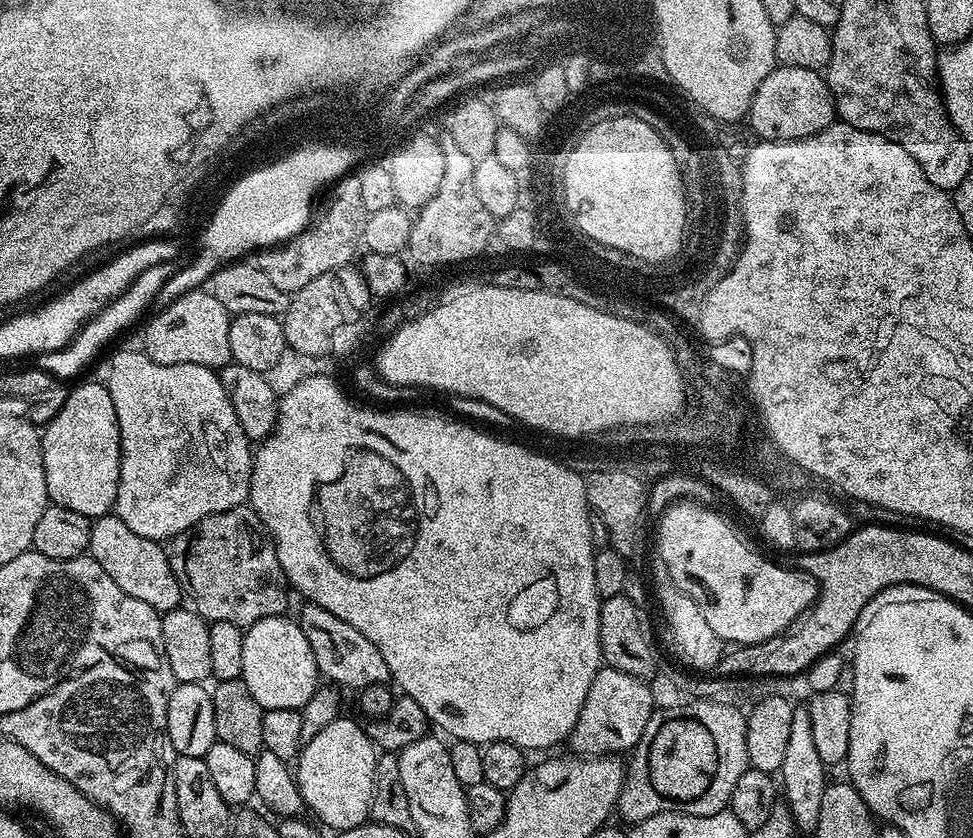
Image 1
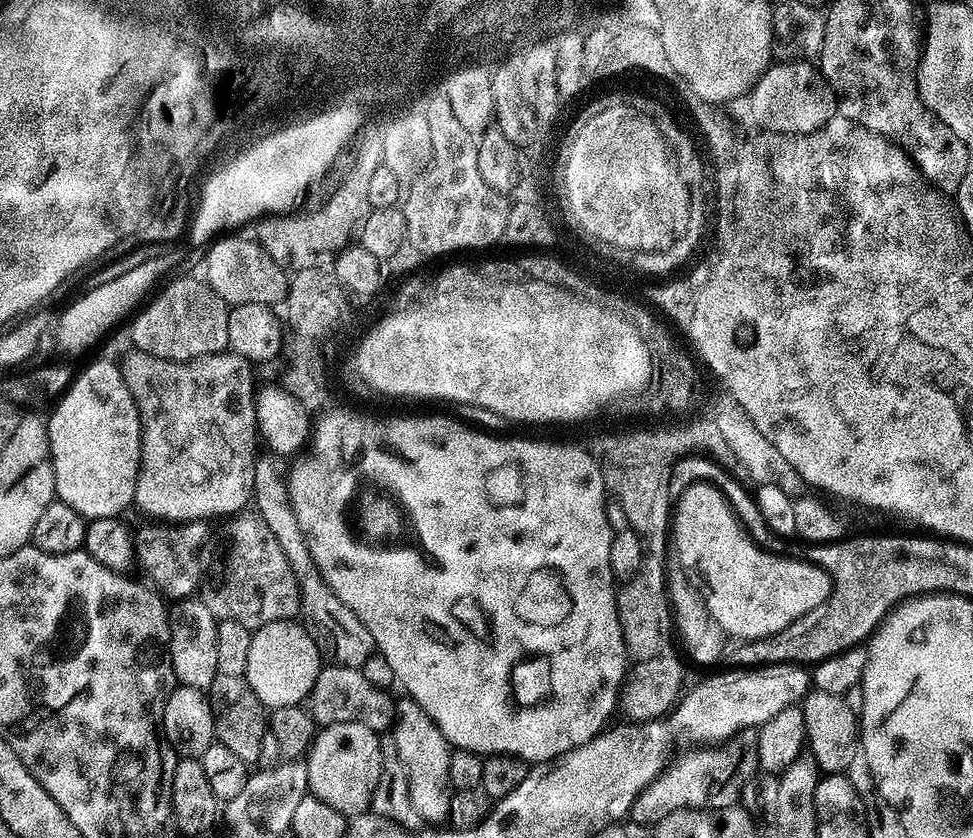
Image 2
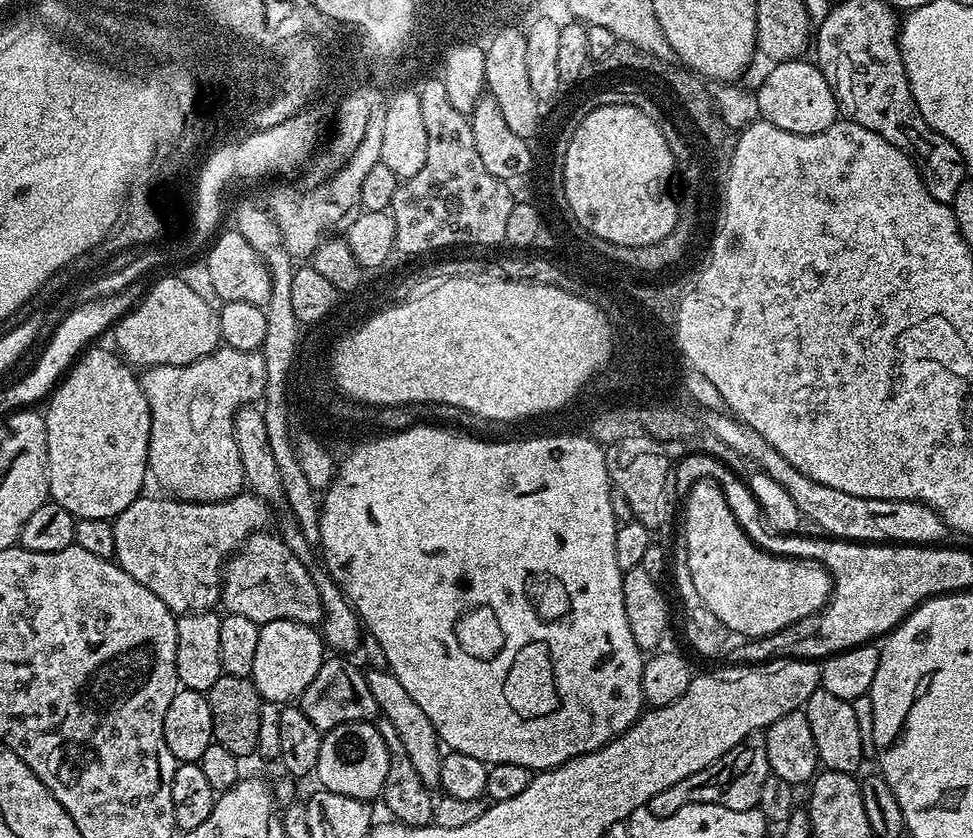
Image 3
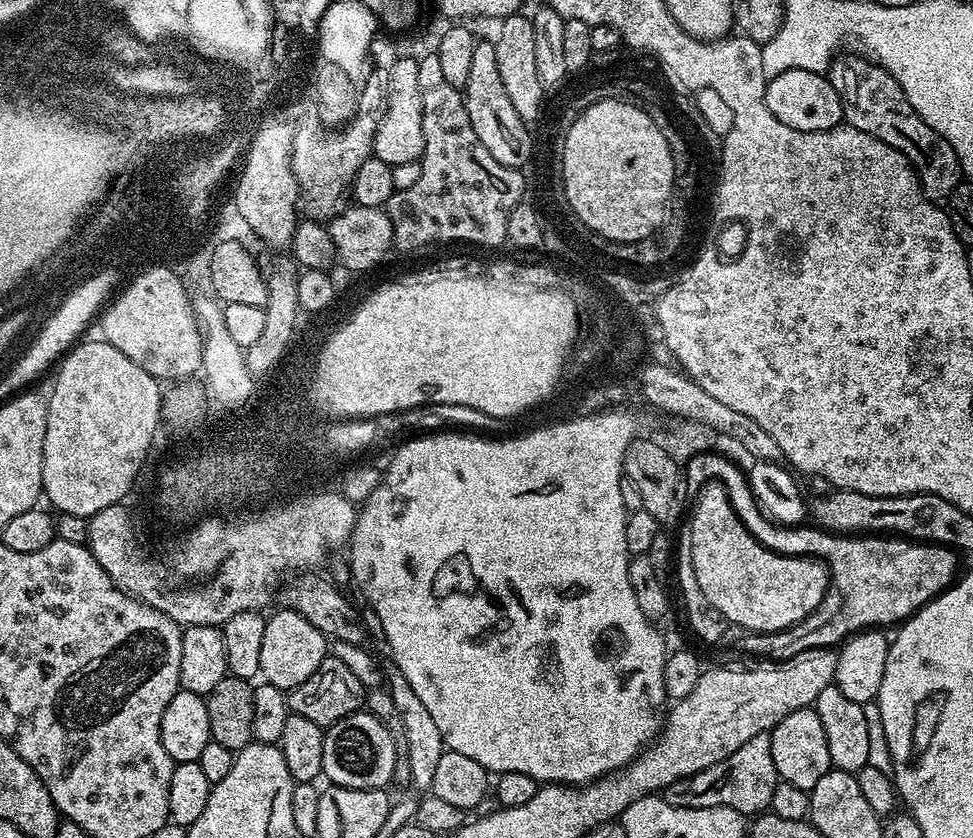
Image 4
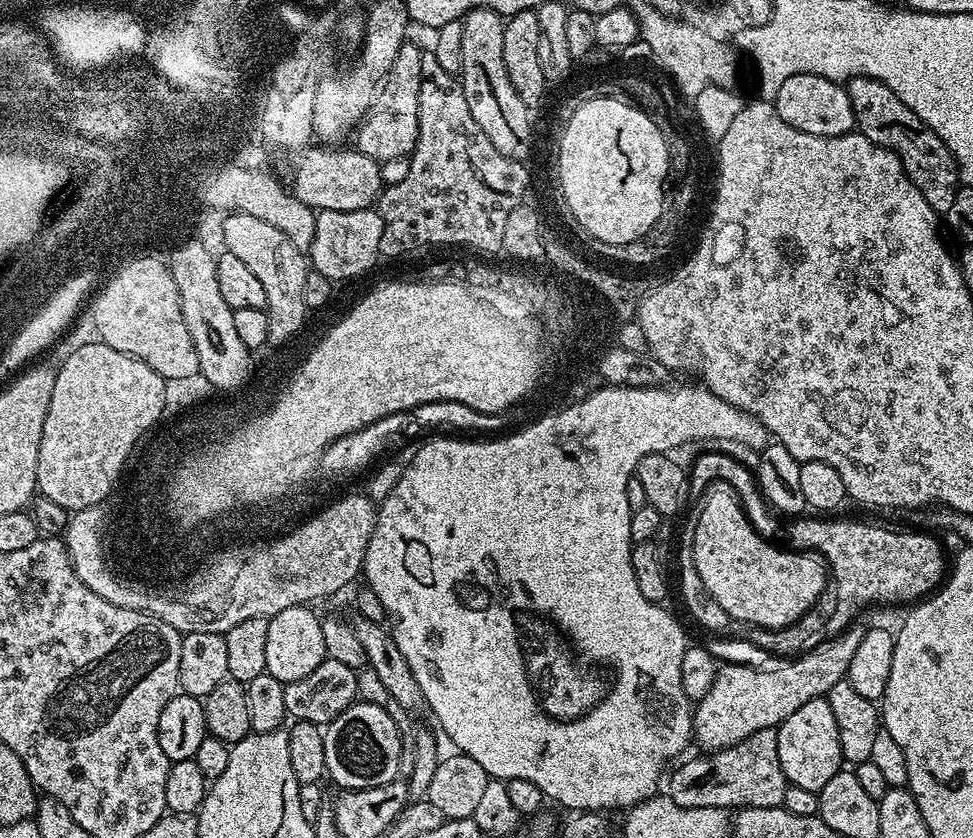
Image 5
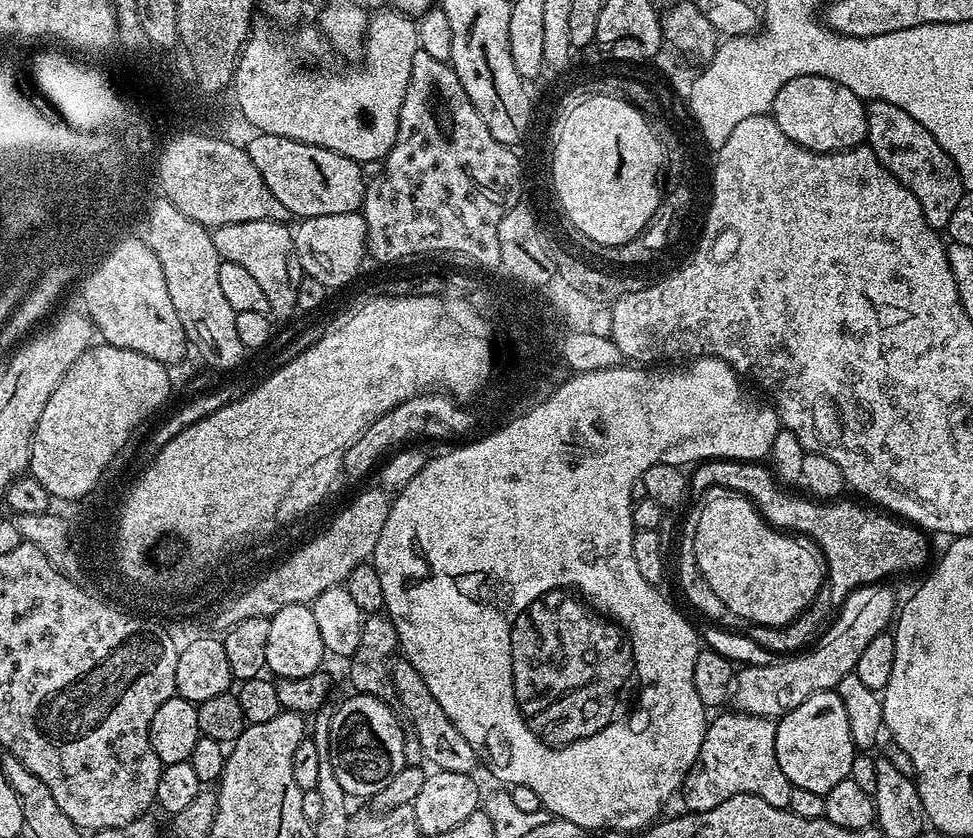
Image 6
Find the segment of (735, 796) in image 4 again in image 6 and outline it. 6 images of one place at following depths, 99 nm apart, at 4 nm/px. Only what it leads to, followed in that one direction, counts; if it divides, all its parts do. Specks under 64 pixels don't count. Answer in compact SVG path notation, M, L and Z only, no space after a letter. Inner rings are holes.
M739 710L721 711L707 721L704 729L704 741L702 750L694 762L692 769L688 771L688 777L682 785L682 797L684 796L684 808L690 812L705 812L714 810L714 806L722 806L726 798L734 798L738 794L754 794L775 808L787 808L792 793L792 783L782 774L782 766L778 766L778 754L774 750L774 738L776 737L776 720L766 716L751 716Z

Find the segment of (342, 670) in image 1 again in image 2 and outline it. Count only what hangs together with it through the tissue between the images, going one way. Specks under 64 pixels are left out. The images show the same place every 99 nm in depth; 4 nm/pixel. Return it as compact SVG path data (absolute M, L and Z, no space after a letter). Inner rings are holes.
M272 454L263 455L257 459L253 488L255 511L269 526L270 532L278 538L278 544L286 554L286 560L290 563L290 568L299 586L300 618L307 632L314 638L321 659L327 665L363 669L364 663L374 656L370 630L362 626L357 616L329 590L324 580L321 579L316 563L310 556L309 547L306 546L301 528L298 526L298 520L289 505L287 483L282 475L284 470L282 464L283 461Z

